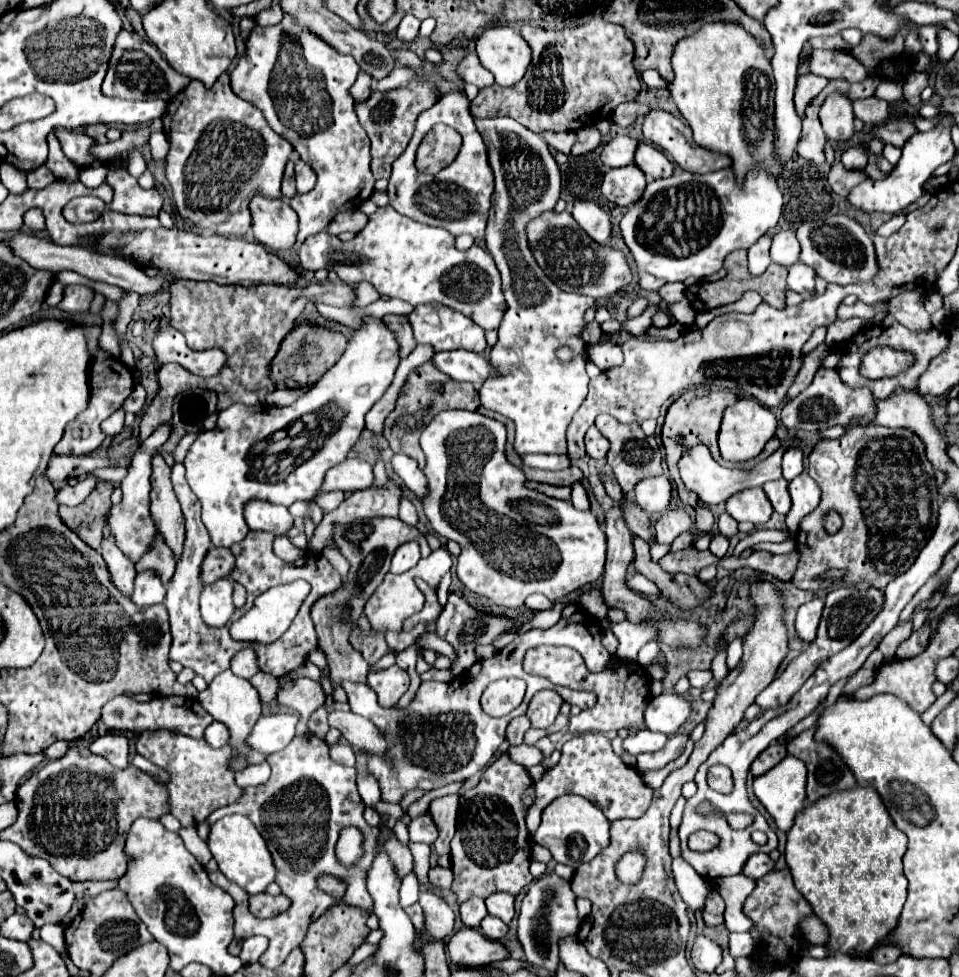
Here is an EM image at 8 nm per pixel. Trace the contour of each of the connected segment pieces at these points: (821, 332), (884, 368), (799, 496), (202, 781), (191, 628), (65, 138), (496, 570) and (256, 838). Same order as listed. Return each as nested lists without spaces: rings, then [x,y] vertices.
[[[819,327],[814,330],[812,336],[806,342],[806,346],[803,347],[802,353],[804,355],[808,354],[810,350],[814,350],[820,342],[825,342],[826,339],[826,327]]]
[[[876,346],[868,350],[860,364],[860,374],[868,379],[894,377],[906,372],[914,362],[914,354],[892,346]]]
[[[804,472],[790,482],[790,496],[792,496],[792,510],[786,514],[786,526],[794,538],[798,532],[800,520],[818,506],[820,486]]]
[[[144,732],[136,742],[136,750],[158,768],[170,772],[170,806],[182,826],[198,826],[220,806],[234,804],[242,798],[244,790],[236,786],[234,772],[230,770],[230,758],[234,756],[230,744],[212,748],[202,738],[194,740],[178,732]]]
[[[174,462],[172,466],[172,484],[174,484],[174,492],[180,500],[184,518],[186,518],[186,542],[184,542],[184,552],[176,564],[176,572],[174,578],[170,580],[170,584],[166,586],[168,594],[166,594],[166,608],[170,614],[170,630],[172,630],[172,650],[170,650],[170,660],[178,660],[182,666],[192,668],[196,674],[200,674],[206,682],[210,682],[214,676],[218,676],[220,672],[230,668],[230,660],[232,656],[242,650],[242,648],[251,647],[255,649],[258,659],[261,658],[259,651],[259,643],[244,642],[232,640],[228,626],[224,628],[208,628],[202,622],[200,610],[198,610],[198,596],[204,588],[202,580],[200,580],[200,570],[198,566],[202,564],[208,548],[210,548],[210,536],[208,530],[204,528],[202,520],[200,520],[200,502],[196,500],[194,492],[188,488],[186,478],[184,478],[184,464],[182,462]]]
[[[58,128],[54,134],[56,134],[56,138],[60,140],[60,144],[62,144],[62,150],[64,150],[64,154],[72,160],[72,162],[76,162],[78,166],[88,166],[90,162],[94,162],[96,158],[94,156],[90,156],[90,146],[94,144],[94,140],[90,138],[90,136],[86,136],[84,132],[80,132],[80,130],[76,130],[76,134],[72,132],[72,130],[64,130],[64,128]]]
[[[446,410],[436,414],[420,436],[420,446],[426,454],[426,466],[422,472],[428,482],[428,494],[422,500],[424,514],[434,532],[460,544],[462,552],[458,556],[456,576],[470,592],[486,596],[504,608],[522,606],[534,592],[544,594],[552,602],[560,602],[570,592],[602,578],[606,536],[592,512],[576,510],[570,502],[528,488],[524,472],[508,462],[504,444],[506,428],[494,418],[468,410]]]
[[[224,816],[210,828],[208,848],[218,862],[220,872],[230,880],[236,882],[240,888],[244,888],[250,896],[266,892],[268,884],[276,878],[276,868],[272,864],[272,854],[268,852],[266,840],[260,836],[256,826],[246,816]]]

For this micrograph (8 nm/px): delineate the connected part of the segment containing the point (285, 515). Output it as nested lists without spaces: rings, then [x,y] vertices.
[[[250,500],[244,510],[250,530],[272,532],[274,536],[286,536],[294,526],[294,518],[286,506],[270,504],[266,500]]]

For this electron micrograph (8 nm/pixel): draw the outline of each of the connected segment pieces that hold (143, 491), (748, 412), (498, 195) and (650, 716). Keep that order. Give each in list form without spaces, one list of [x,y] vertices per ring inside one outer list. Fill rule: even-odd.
[[[164,424],[152,436],[148,436],[148,440],[144,440],[138,446],[138,450],[134,452],[132,462],[128,466],[128,474],[120,482],[122,502],[112,504],[110,512],[106,514],[106,528],[108,528],[110,536],[114,538],[116,546],[134,562],[138,562],[152,548],[152,542],[158,534],[156,522],[152,520],[152,514],[150,514],[150,474],[152,474],[152,456],[156,450],[162,448],[162,444],[168,440],[168,436],[170,436],[170,424]]]
[[[740,398],[736,404],[724,410],[720,432],[718,432],[720,454],[728,462],[750,460],[762,452],[764,444],[774,436],[774,432],[776,432],[776,416],[768,408],[764,408],[760,402],[752,398]]]
[[[474,118],[474,124],[476,124],[476,128],[478,128],[480,136],[484,138],[484,144],[486,144],[486,150],[488,150],[488,162],[490,162],[490,168],[492,168],[492,172],[494,172],[492,208],[490,208],[490,218],[488,218],[488,226],[486,226],[486,250],[490,250],[490,254],[492,254],[492,258],[494,258],[494,262],[496,262],[496,268],[500,270],[500,276],[502,276],[502,292],[504,292],[504,298],[506,298],[506,304],[508,304],[508,310],[506,310],[504,320],[502,320],[500,330],[498,330],[498,342],[496,342],[496,346],[494,346],[494,348],[492,348],[492,352],[490,352],[490,364],[492,364],[492,368],[496,370],[496,374],[494,374],[494,376],[490,376],[490,378],[480,386],[478,394],[480,394],[480,400],[482,400],[482,406],[484,406],[484,408],[496,410],[496,412],[500,412],[500,414],[504,414],[504,416],[508,416],[508,418],[512,418],[512,420],[514,420],[514,424],[516,424],[516,442],[514,442],[514,448],[516,448],[516,452],[518,452],[518,454],[528,454],[528,452],[566,454],[566,428],[568,428],[568,424],[570,424],[570,420],[572,420],[574,412],[580,408],[580,404],[584,402],[584,398],[586,398],[586,394],[588,394],[586,352],[584,352],[586,342],[584,342],[584,340],[576,340],[576,336],[586,328],[584,312],[586,312],[590,306],[594,306],[594,304],[596,304],[596,300],[594,300],[594,298],[590,298],[590,296],[584,296],[584,294],[576,294],[576,292],[562,292],[562,290],[560,290],[560,288],[558,288],[558,286],[556,286],[556,284],[554,284],[554,282],[552,282],[552,280],[550,280],[550,278],[540,270],[540,266],[536,264],[534,256],[532,256],[532,252],[530,252],[530,248],[528,248],[526,232],[524,232],[524,228],[526,228],[528,220],[536,218],[536,216],[538,216],[538,214],[542,214],[544,210],[552,210],[552,208],[554,208],[554,204],[558,202],[558,198],[560,198],[560,190],[562,190],[560,170],[558,170],[558,164],[556,164],[556,160],[554,160],[552,152],[548,150],[548,144],[544,142],[544,138],[542,138],[540,134],[532,132],[530,128],[524,128],[524,126],[522,126],[522,124],[518,124],[516,120],[512,120],[512,118],[488,118],[488,120],[486,120],[486,118]],[[562,344],[566,344],[566,346],[574,348],[574,360],[572,360],[572,362],[568,362],[568,364],[562,364],[562,362],[554,356],[554,350],[556,350],[558,346],[562,346]]]
[[[676,692],[656,696],[644,714],[646,728],[664,734],[676,734],[688,720],[690,712],[690,702]]]

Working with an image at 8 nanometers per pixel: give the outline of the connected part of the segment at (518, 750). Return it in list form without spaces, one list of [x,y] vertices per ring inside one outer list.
[[[522,744],[522,746],[510,746],[508,750],[510,758],[516,760],[518,764],[530,768],[530,766],[536,766],[536,764],[542,764],[544,760],[544,754],[540,748],[536,746],[528,746],[528,744]]]

